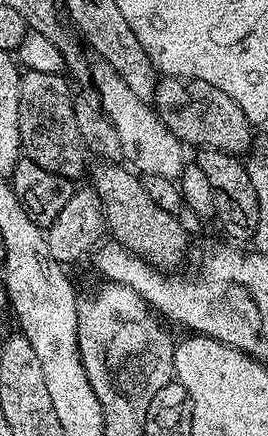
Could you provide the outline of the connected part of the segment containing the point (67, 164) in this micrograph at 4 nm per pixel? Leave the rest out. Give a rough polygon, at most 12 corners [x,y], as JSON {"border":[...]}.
{"border":[[23,70],[23,156],[78,181],[88,152],[65,74]]}

